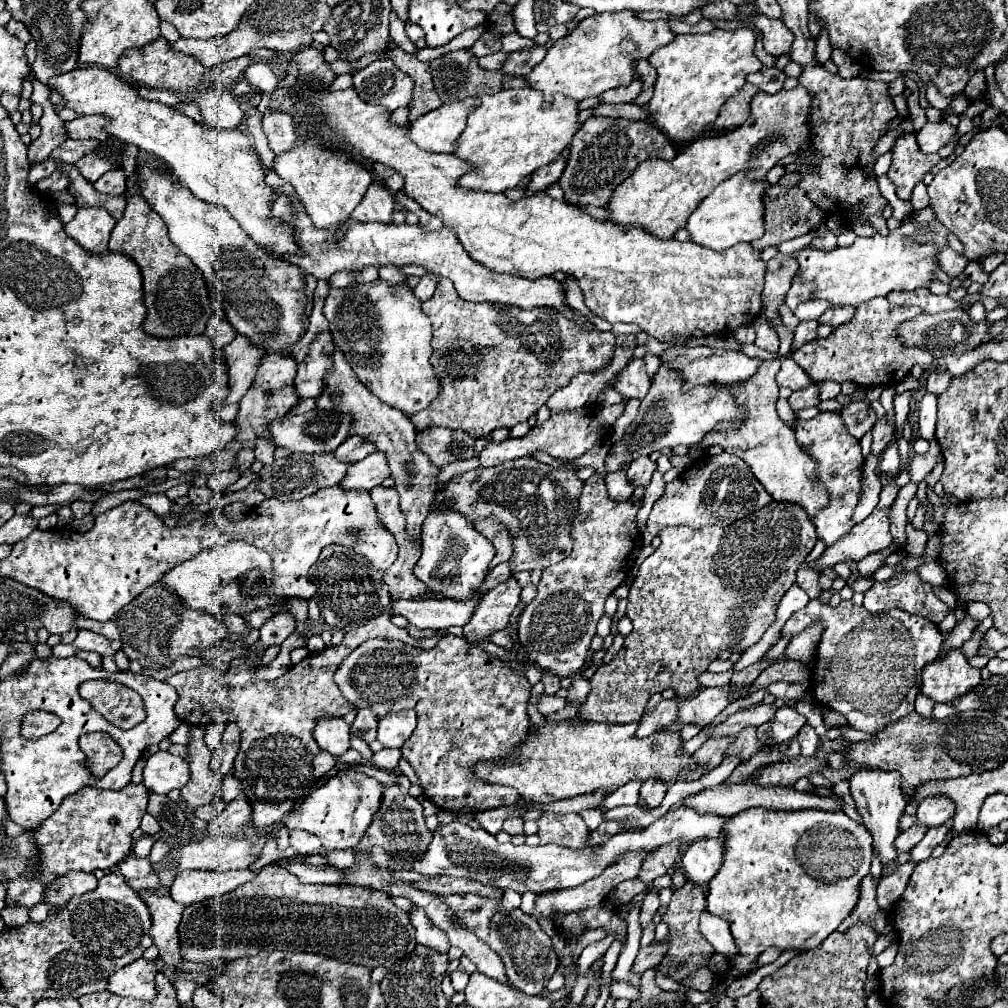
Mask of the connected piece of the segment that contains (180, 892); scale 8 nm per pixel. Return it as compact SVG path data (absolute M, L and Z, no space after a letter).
M184 870L174 880L174 900L184 906L216 898L232 892L234 888L250 882L256 872L236 870L236 872L214 872L214 870Z

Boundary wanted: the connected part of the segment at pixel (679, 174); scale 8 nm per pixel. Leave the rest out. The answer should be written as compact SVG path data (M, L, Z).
M796 86L792 90L780 90L778 94L758 92L752 98L748 120L742 126L738 126L734 132L726 132L712 138L700 138L692 142L690 148L686 148L682 154L678 154L670 162L664 162L664 160L642 162L632 172L632 178L628 178L626 182L622 182L622 186L616 188L608 204L610 220L622 226L640 226L658 238L672 238L674 232L686 224L688 214L726 178L744 170L748 172L748 178L752 180L766 180L768 170L776 166L782 158L804 150L804 146L808 146L808 130L812 130L812 126L808 126L810 114L812 114L812 96L808 94L808 90L804 90L804 86Z

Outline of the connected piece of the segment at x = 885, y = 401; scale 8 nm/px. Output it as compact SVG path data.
M883 387L883 391L880 396L880 402L886 410L888 422L895 426L895 413L893 410L893 399L896 394L894 387Z

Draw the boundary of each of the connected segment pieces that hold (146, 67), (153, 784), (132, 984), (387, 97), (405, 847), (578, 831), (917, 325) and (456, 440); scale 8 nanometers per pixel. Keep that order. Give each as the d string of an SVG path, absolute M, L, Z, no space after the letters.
M164 36L156 38L156 42L128 48L118 60L118 68L122 70L122 74L132 76L138 84L144 84L148 88L170 88L170 90L178 90L178 92L192 92L200 84L218 84L222 88L230 88L232 82L236 82L238 76L242 76L242 72L248 66L250 66L250 60L244 56L244 58L238 58L232 62L224 62L224 64L206 68L200 62L196 62L196 58L192 58L190 54L172 52L170 42L166 42Z
M156 752L144 766L144 786L156 794L168 794L188 782L188 764L170 752Z
M138 958L136 962L124 966L108 978L106 990L118 996L130 996L138 1000L152 1000L156 996L154 990L154 962Z
M370 68L368 80L378 90L366 90L366 70L360 70L354 74L354 88L360 94L360 98L364 98L364 102L368 104L382 104L388 110L396 110L396 108L408 106L408 102L412 100L414 82L412 78L408 78L408 74L396 68L388 70L382 86L380 86L380 68L376 72L374 68Z
M390 786L390 788L384 788L382 806L380 806L378 814L374 816L370 828L366 830L364 838L360 840L360 844L354 850L372 850L372 848L380 846L392 856L400 856L400 858L412 856L414 858L428 848L430 840L432 840L432 832L424 824L422 804L408 794L402 794L398 786Z
M546 812L544 816L540 816L536 820L538 824L538 836L540 836L540 844L560 844L560 846L566 846L566 848L584 848L584 846L594 846L590 844L590 830L588 826L580 820L578 814L552 814L552 812Z
M948 310L948 312L940 312L940 314L918 314L912 320L906 320L900 324L900 328L896 330L896 334L900 336L900 340L906 346L920 346L928 352L932 352L934 356L942 356L942 354L962 354L968 352L976 346L980 346L984 342L984 336L990 332L992 322L982 320L982 322L974 322L966 310Z
M432 426L416 436L418 448L430 458L438 468L454 462L468 460L474 454L474 438L462 430L450 430L442 426Z

